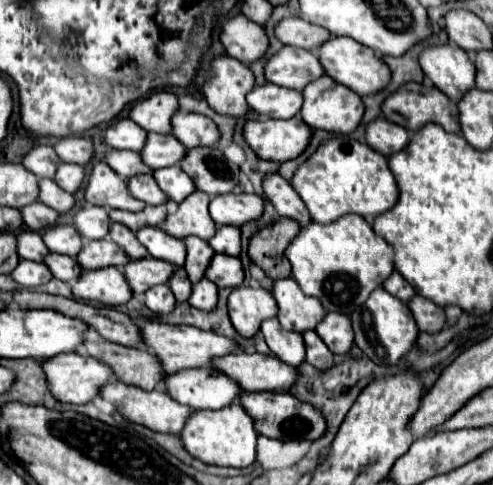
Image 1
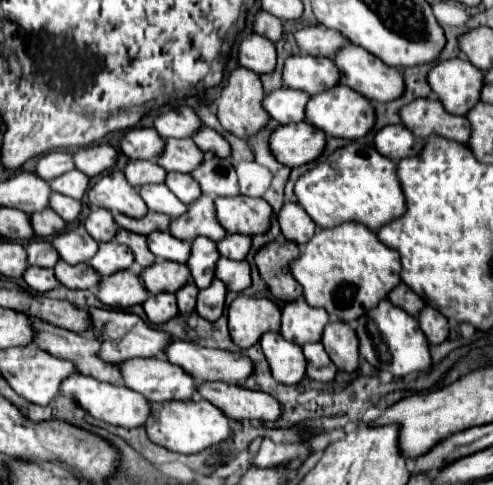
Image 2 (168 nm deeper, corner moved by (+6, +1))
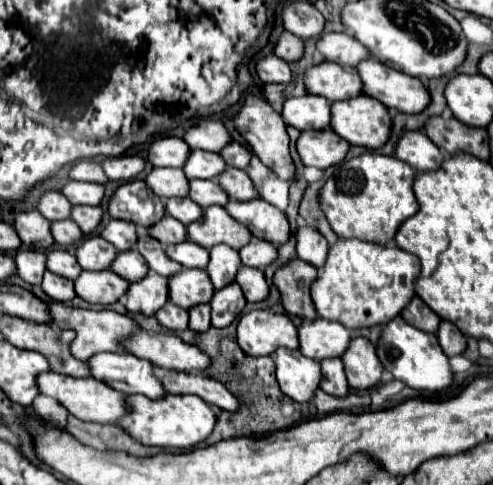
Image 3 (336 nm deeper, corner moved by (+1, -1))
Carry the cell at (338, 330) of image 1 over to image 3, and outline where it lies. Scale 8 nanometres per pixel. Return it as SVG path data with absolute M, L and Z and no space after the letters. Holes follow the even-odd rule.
M357 337L349 343L347 353L343 355L345 373L353 389L373 389L381 383L383 365L375 353L375 347L369 339Z

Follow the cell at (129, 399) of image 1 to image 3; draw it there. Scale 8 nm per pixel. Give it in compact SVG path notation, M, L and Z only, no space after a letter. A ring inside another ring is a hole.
M47 371L37 377L37 387L39 387L39 393L57 399L71 415L75 415L81 421L115 423L119 419L119 415L123 415L123 411L125 411L125 397L121 393L117 393L115 389L107 387L105 383L99 383L97 379L91 379L91 377L77 379L77 377Z

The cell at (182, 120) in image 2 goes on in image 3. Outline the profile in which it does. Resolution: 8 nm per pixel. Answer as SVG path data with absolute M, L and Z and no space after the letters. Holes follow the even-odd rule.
M201 119L201 123L191 127L183 139L191 149L203 149L213 153L219 153L233 141L227 127L221 121L213 119Z

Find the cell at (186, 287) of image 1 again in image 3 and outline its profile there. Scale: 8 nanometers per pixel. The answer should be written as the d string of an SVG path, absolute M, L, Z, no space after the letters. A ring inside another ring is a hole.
M197 305L189 309L189 329L205 333L211 327L211 307L209 305Z

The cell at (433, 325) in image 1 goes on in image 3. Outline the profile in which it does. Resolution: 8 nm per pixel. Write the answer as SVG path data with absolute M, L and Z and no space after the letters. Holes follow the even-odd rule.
M441 321L439 331L437 331L437 339L439 345L443 347L447 357L455 357L455 355L463 355L467 349L467 339L465 335L449 321Z

